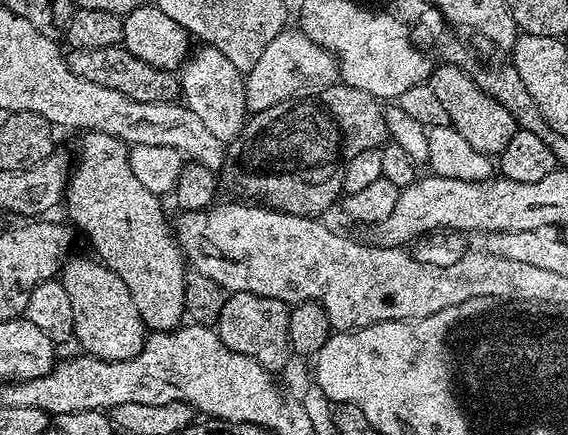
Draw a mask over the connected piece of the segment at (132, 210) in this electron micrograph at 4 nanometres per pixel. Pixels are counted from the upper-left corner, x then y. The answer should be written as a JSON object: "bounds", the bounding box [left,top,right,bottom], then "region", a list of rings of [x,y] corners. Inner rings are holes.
{"bounds":[63,132,187,333],"region":[[[86,132],[82,137],[85,138],[81,141],[81,154],[75,157],[69,184],[65,186],[63,196],[63,209],[69,212],[68,220],[80,236],[82,233],[93,244],[100,264],[106,265],[108,269],[115,271],[115,275],[119,275],[119,279],[123,279],[127,291],[131,291],[131,300],[139,310],[146,330],[167,333],[176,329],[186,320],[187,262],[185,254],[181,252],[181,246],[177,244],[171,221],[165,218],[165,213],[161,210],[162,198],[147,191],[147,187],[143,187],[143,183],[139,183],[137,176],[131,172],[129,146],[125,142],[106,133]]]}

